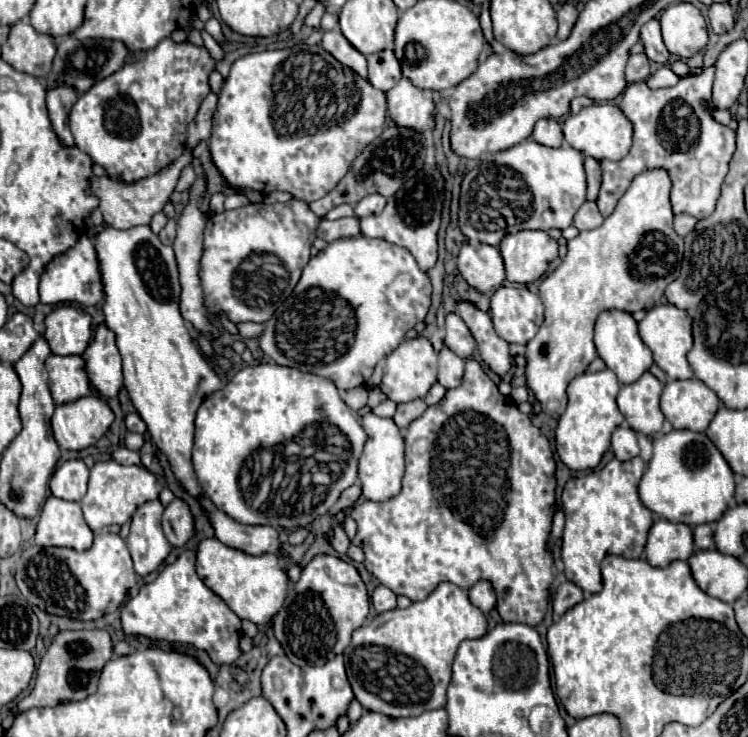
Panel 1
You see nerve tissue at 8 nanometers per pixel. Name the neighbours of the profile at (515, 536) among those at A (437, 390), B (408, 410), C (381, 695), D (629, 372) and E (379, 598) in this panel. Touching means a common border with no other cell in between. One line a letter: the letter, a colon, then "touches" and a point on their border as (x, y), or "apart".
A: touches (440, 401)
B: touches (414, 419)
C: touches (437, 586)
D: apart
E: touches (389, 588)

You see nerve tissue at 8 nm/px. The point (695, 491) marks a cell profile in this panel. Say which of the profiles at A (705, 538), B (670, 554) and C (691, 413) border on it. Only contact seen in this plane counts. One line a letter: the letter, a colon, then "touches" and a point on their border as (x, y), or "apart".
A: touches (703, 523)
B: touches (676, 522)
C: touches (689, 430)

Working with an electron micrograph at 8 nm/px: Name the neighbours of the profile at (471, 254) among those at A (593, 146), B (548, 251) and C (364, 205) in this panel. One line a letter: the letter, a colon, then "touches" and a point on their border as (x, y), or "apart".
A: apart
B: touches (503, 263)
C: apart

